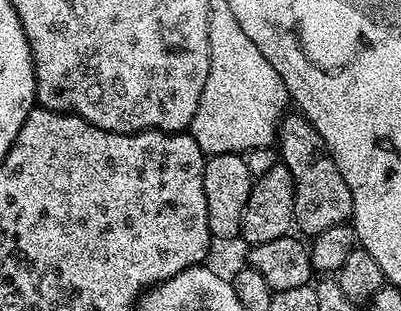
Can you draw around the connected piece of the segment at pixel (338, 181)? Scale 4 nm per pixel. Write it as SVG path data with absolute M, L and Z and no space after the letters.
M292 111L281 120L278 130L278 157L288 168L290 175L294 175L296 190L292 219L295 228L301 229L301 234L308 233L309 238L314 238L330 227L351 222L350 187L346 187L346 179L342 179L342 171L338 171L338 163L334 163L322 135L314 131L314 127L305 119L303 113Z

